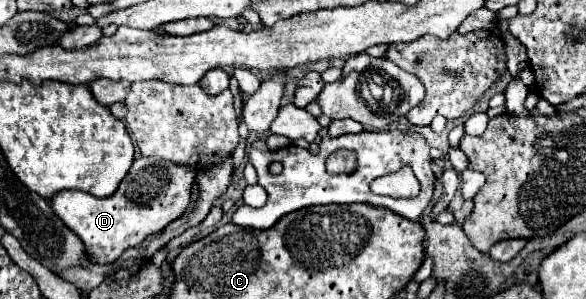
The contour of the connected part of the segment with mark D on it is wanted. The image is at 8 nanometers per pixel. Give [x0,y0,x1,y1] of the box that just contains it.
[51,158,197,264]

